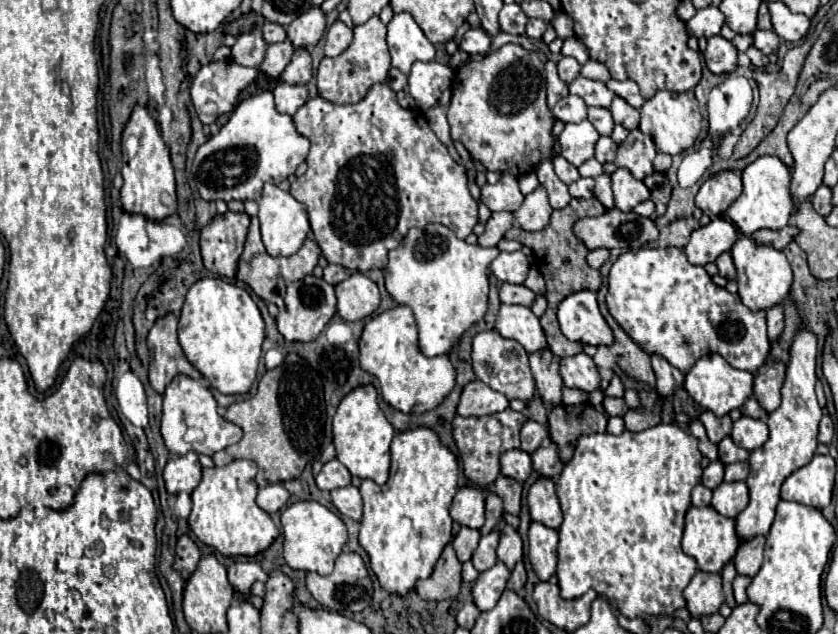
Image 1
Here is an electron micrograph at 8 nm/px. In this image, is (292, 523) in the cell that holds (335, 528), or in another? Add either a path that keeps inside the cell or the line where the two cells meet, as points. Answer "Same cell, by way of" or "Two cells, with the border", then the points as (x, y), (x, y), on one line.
Same cell, by way of (327, 536)

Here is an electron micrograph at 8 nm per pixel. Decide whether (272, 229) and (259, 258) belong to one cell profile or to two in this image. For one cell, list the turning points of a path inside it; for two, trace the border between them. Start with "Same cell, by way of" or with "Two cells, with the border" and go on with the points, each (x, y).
Two cells, with the border (257, 216), (261, 224), (262, 240), (269, 255), (290, 257), (300, 249), (305, 239), (310, 236)

